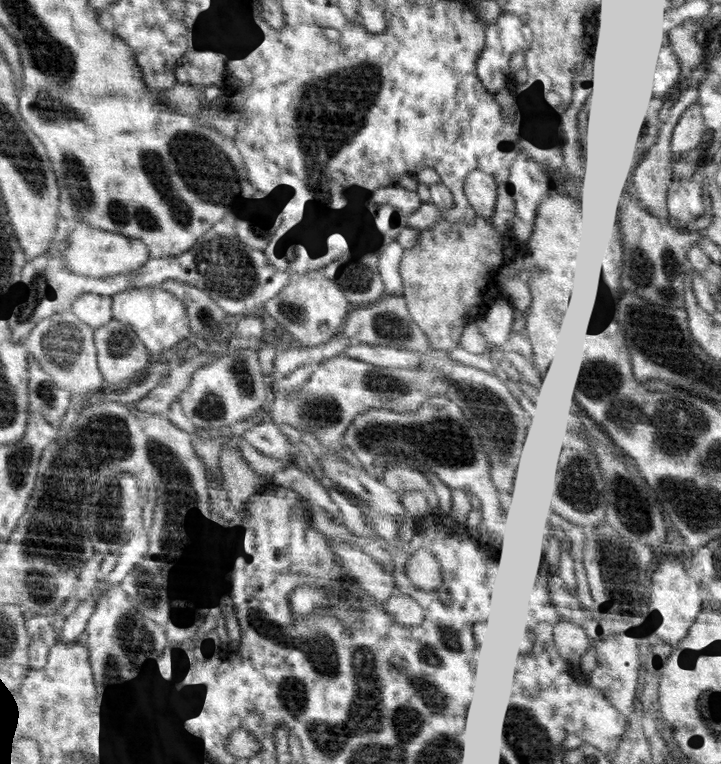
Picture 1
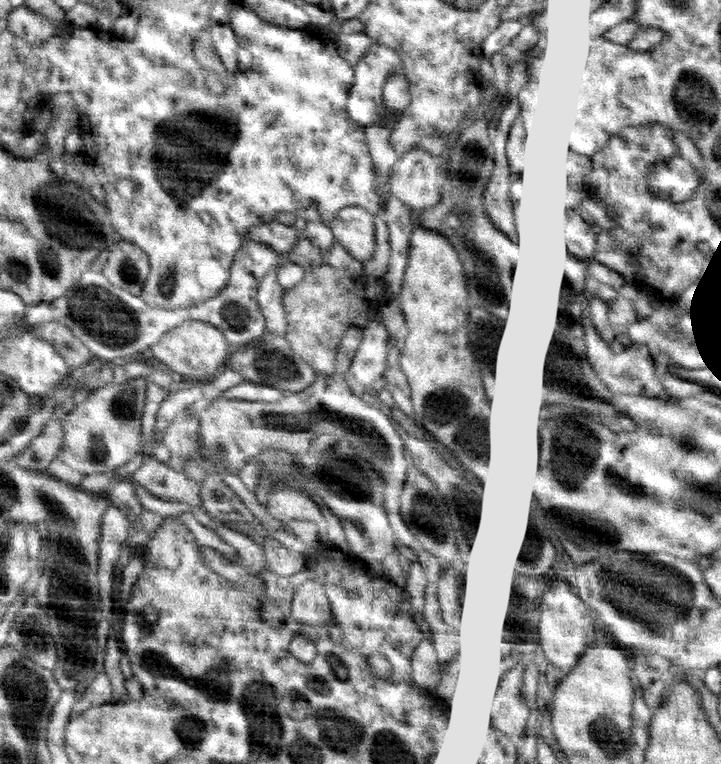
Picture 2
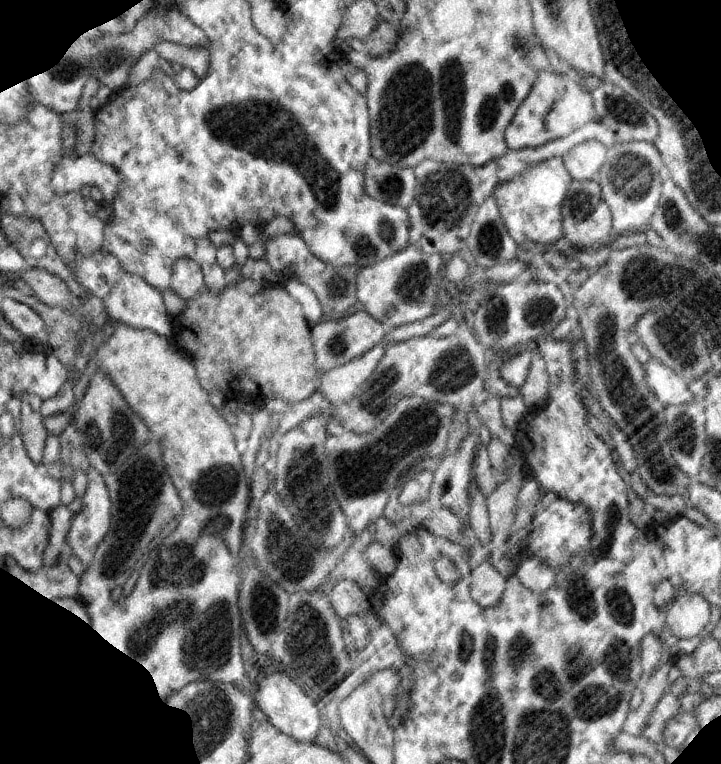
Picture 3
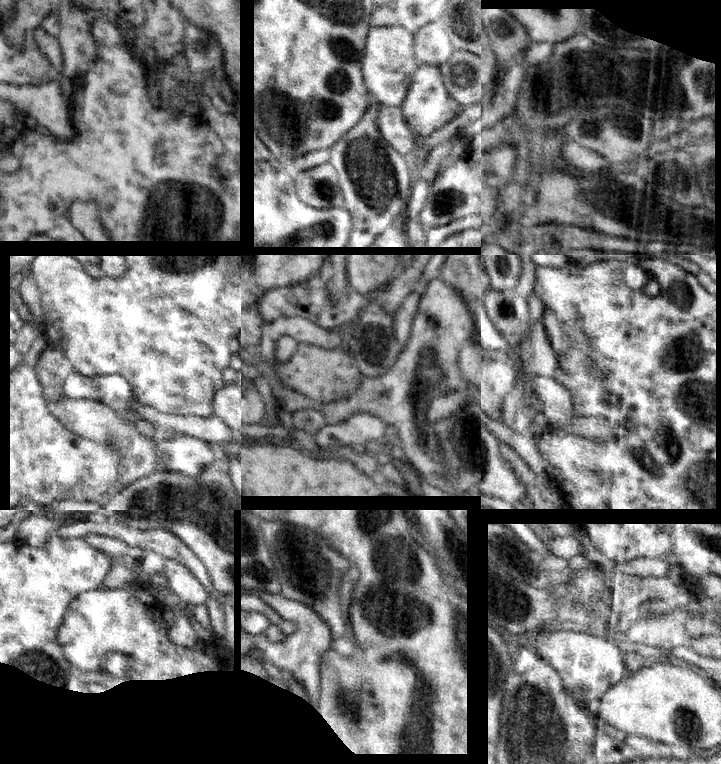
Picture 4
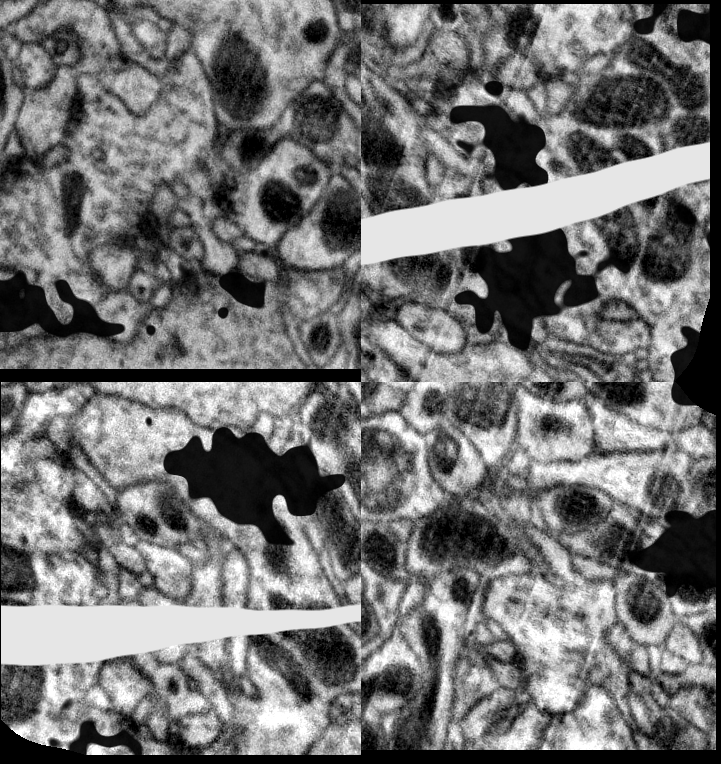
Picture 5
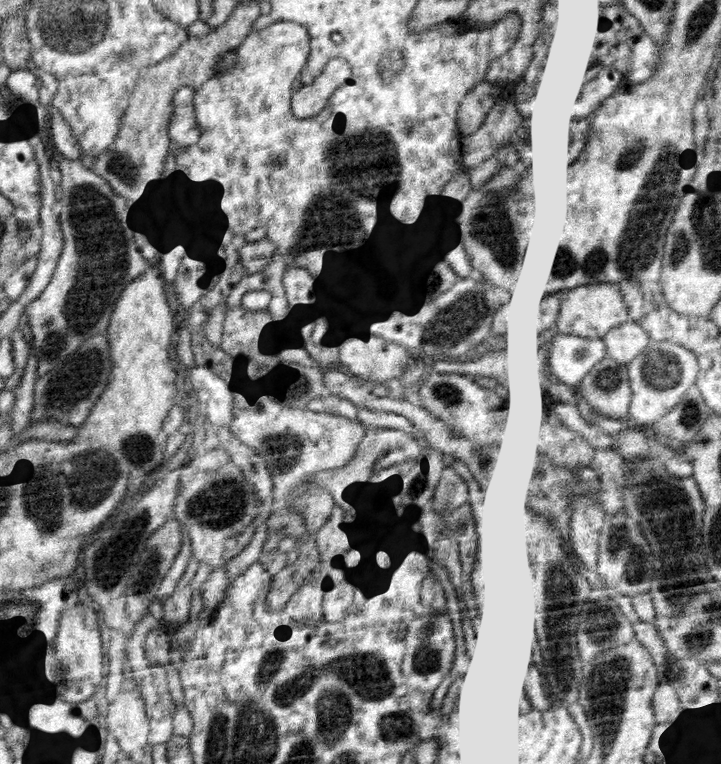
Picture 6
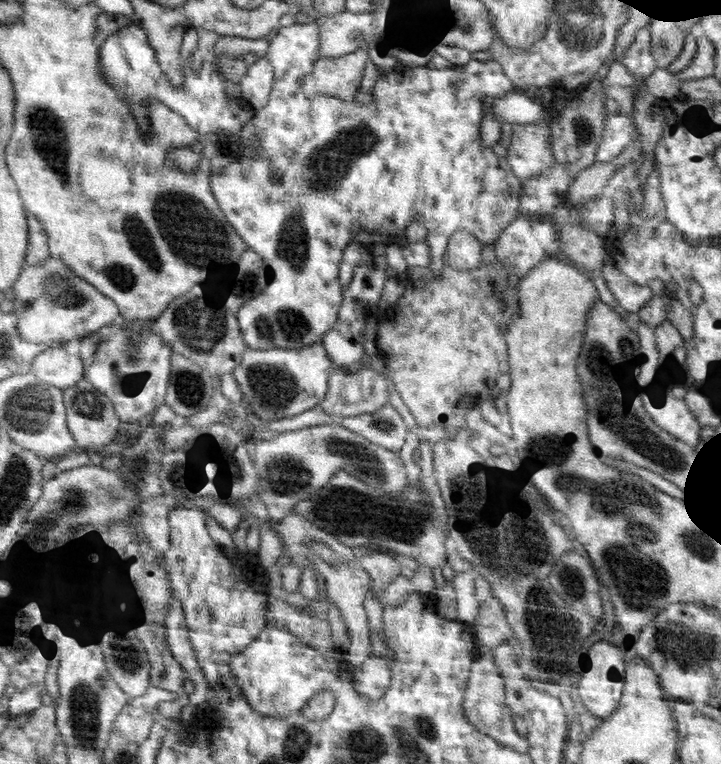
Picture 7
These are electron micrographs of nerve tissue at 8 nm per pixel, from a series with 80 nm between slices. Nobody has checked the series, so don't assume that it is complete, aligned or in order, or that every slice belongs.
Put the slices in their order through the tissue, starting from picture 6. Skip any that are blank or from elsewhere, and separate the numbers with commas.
6, 4, 2, 1, 3, 7, 5

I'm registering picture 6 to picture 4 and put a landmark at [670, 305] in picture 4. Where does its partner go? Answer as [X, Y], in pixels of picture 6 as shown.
[416, 656]

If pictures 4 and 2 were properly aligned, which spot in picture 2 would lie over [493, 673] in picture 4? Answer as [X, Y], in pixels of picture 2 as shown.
[592, 537]

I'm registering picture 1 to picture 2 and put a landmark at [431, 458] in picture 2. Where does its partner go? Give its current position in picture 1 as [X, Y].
[583, 434]

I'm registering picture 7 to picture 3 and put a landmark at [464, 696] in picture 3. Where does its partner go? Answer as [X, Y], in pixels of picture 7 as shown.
[448, 759]

